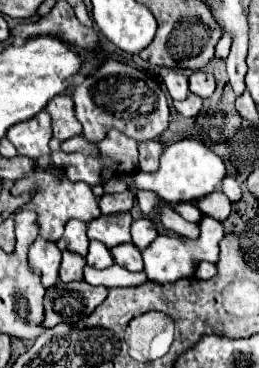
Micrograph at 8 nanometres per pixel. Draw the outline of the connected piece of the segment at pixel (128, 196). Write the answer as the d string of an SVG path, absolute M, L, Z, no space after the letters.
M130 190L122 192L122 194L104 194L100 198L100 210L104 216L108 214L116 214L116 212L128 212L134 204L134 196Z

